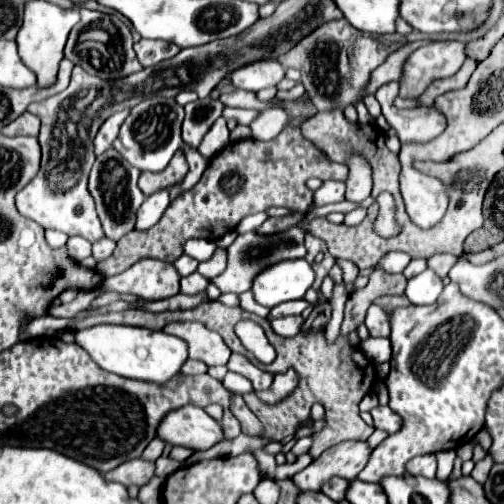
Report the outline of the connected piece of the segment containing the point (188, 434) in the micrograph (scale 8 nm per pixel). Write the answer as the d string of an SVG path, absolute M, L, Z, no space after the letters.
M181 406L169 412L159 428L157 438L173 446L185 446L191 450L209 450L223 440L223 430L219 422L205 414L199 406Z

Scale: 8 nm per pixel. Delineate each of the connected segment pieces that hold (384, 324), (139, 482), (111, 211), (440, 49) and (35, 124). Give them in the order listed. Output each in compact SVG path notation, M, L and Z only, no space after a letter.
M373 304L369 308L369 312L367 312L365 326L367 326L371 336L383 336L383 338L387 338L389 336L389 316L387 316L387 312L381 310L377 304Z
M135 458L135 460L127 460L125 464L113 468L111 472L103 474L105 480L113 480L113 482L121 482L125 486L145 486L153 476L155 476L155 464Z
M107 150L105 154L101 154L91 168L89 192L97 204L97 214L103 224L103 232L111 240L119 240L135 226L135 212L145 200L145 194L137 186L137 178L139 178L139 172L131 168L117 150Z
M455 40L431 42L429 46L415 50L405 64L405 74L399 84L401 86L399 96L403 98L421 96L433 80L453 76L463 62L465 46Z
M25 112L17 120L13 120L11 124L3 126L1 134L5 134L5 136L37 136L39 134L39 120L37 120L37 116Z

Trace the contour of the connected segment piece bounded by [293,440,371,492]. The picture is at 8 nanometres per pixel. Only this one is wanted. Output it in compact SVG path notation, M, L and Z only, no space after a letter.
M359 440L341 442L335 448L327 448L305 470L295 474L293 482L299 490L305 492L305 490L319 490L321 484L331 476L353 480L365 468L369 456L371 456L371 448L367 442L359 442Z

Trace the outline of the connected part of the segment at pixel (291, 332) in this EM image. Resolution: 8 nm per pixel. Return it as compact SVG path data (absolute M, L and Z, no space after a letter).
M285 316L285 318L275 318L271 320L271 326L273 330L279 334L279 336L285 336L285 338L291 338L295 336L301 326L303 326L303 316Z

